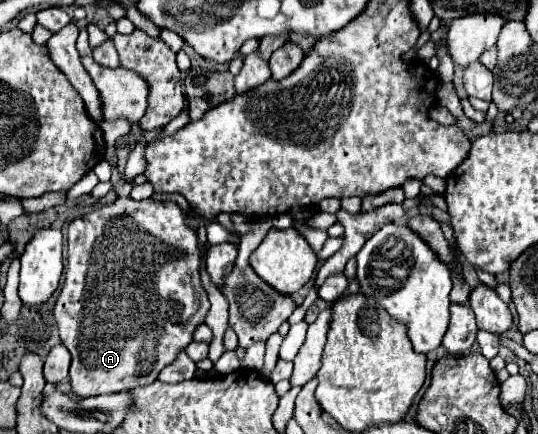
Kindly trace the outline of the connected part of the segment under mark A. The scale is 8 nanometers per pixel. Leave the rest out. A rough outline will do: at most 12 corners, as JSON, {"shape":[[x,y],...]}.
{"shape":[[176,201],[68,225],[80,397],[152,383],[208,313]]}

